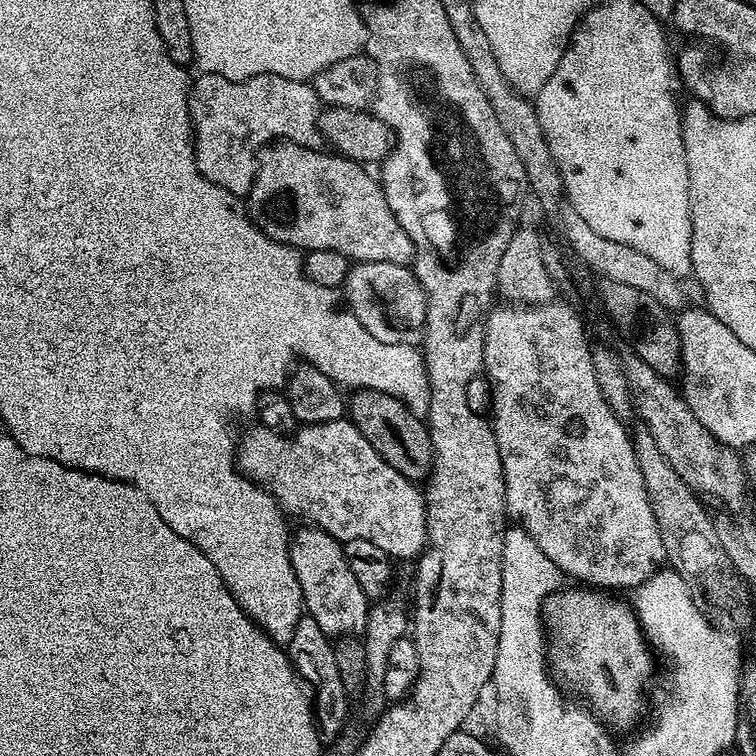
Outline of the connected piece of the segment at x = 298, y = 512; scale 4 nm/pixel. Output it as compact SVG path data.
M345 418L329 424L305 424L291 434L275 432L263 426L255 427L238 440L235 463L252 483L271 494L289 517L301 516L304 519L301 521L326 530L341 542L366 538L366 542L374 542L374 546L397 561L408 560L411 556L412 559L419 557L424 551L428 543L428 527L423 491L385 462L378 450L374 450L374 446L362 438L351 420Z

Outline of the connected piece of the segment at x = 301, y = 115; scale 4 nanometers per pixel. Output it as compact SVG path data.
M200 74L191 81L188 90L188 116L192 120L192 143L196 150L196 165L214 186L230 190L230 194L244 198L252 189L252 178L256 174L258 153L269 142L283 138L285 141L316 148L322 137L318 127L318 117L322 105L311 83L291 80L278 74L258 74L239 80L227 80L221 76Z

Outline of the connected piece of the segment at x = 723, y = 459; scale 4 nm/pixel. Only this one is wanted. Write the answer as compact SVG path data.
M624 346L618 352L620 365L626 374L626 382L632 391L632 407L635 415L640 415L639 423L650 430L658 450L666 454L666 462L678 470L682 482L686 482L697 494L717 496L729 509L740 510L744 504L744 495L748 492L748 480L744 477L744 464L740 461L741 453L724 444L690 410L684 401L681 389L672 385L667 376L659 376L642 358L638 358L631 348Z

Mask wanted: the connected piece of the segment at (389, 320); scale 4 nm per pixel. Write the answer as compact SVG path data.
M394 262L353 263L343 282L342 296L351 316L358 318L363 328L378 338L378 342L416 346L423 341L426 294L409 265Z

